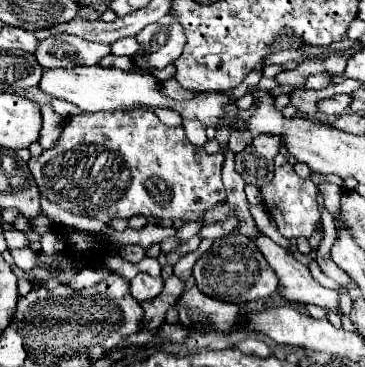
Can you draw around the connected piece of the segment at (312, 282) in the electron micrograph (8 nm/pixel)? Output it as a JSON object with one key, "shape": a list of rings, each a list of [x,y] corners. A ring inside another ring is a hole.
{"shape":[[[260,237],[260,241],[254,241],[264,257],[268,259],[270,267],[276,271],[280,279],[280,293],[288,301],[296,301],[302,305],[318,305],[322,309],[334,311],[342,315],[340,311],[340,293],[332,289],[324,289],[308,271],[308,267],[300,261],[296,261],[290,253],[286,253],[280,245],[270,241],[270,237]]]}

